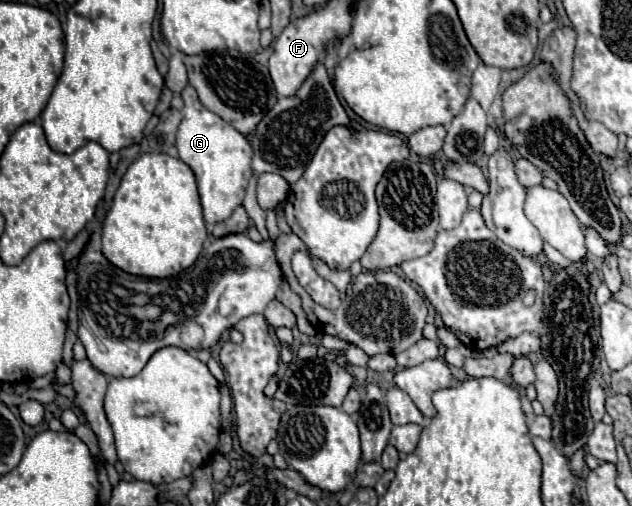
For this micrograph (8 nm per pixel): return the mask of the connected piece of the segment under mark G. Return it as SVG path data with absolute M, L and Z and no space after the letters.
M193 86L181 92L185 102L181 114L183 120L177 132L179 158L193 170L197 178L197 188L201 196L203 218L207 224L223 222L233 214L233 210L243 202L247 182L251 178L251 156L253 150L243 134L239 134L231 124L221 120L217 114L209 112L197 98Z

